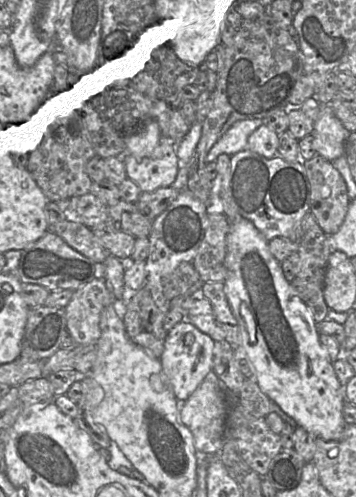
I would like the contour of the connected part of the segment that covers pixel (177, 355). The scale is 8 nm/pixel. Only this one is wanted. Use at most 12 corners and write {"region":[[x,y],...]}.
{"region":[[186,320],[159,361],[179,402],[213,370],[213,339]]}

